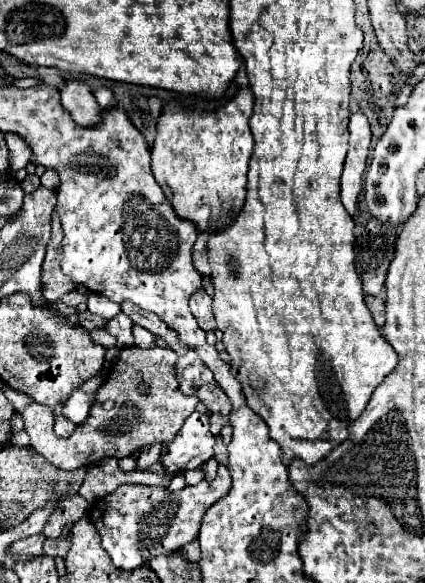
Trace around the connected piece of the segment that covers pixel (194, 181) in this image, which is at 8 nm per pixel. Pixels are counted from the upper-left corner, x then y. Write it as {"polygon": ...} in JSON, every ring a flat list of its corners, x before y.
{"polygon":[[240,87,222,109,188,109,178,101,170,101,158,117,158,133,152,145,152,173,174,213,194,221,198,231,216,231,224,221,224,213,242,209,244,205,246,173,252,157,252,133,248,125,252,105,252,89]]}

